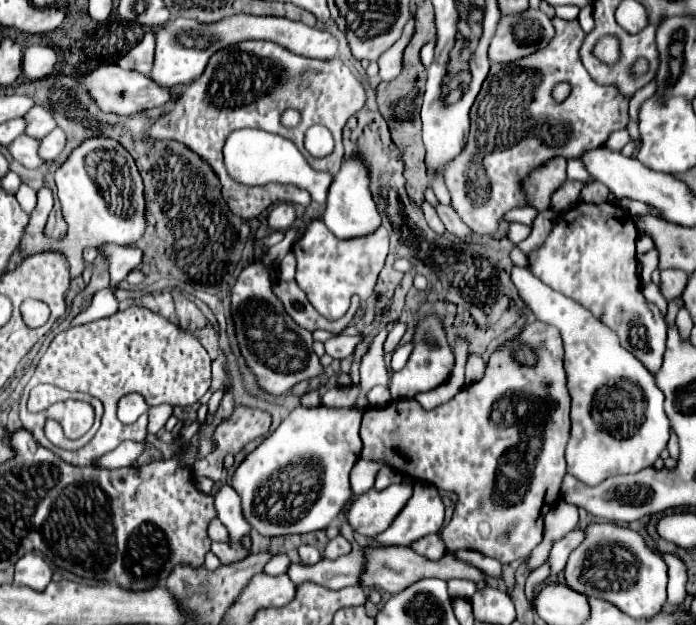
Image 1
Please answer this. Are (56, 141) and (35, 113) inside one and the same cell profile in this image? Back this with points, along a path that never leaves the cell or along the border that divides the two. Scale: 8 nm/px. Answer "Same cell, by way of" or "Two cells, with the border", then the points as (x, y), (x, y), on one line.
Two cells, with the border (39, 140), (44, 139), (46, 135), (49, 135), (55, 128), (57, 128)

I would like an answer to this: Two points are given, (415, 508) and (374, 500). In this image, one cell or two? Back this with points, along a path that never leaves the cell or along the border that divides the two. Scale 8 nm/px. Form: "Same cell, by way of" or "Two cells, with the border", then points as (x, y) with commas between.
Two cells, with the border (375, 539), (380, 533), (391, 527), (398, 513), (408, 503), (413, 495), (413, 486), (416, 481)

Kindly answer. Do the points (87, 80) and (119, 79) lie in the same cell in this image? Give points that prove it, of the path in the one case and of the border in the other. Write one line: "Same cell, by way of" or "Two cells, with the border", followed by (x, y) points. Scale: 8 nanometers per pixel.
Same cell, by way of (103, 80)

